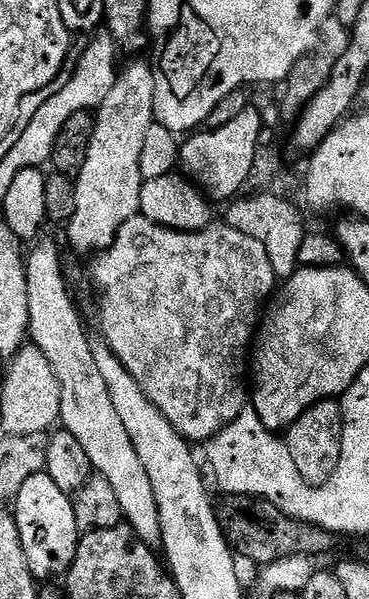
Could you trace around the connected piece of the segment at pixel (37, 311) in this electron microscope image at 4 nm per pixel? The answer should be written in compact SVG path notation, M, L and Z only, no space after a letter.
M51 240L38 244L33 246L36 247L32 253L28 253L25 262L29 286L29 340L39 347L45 358L49 358L53 374L61 386L59 418L62 427L73 434L77 442L81 442L85 454L91 459L92 469L105 477L113 490L117 490L126 523L135 535L148 542L158 541L159 511L155 491L129 438L129 430L121 426L121 418L113 406L113 398L109 398L109 386L105 386L105 378L101 378L97 362L93 362L93 340L87 337L83 320L75 309L75 300L67 289L59 248Z

